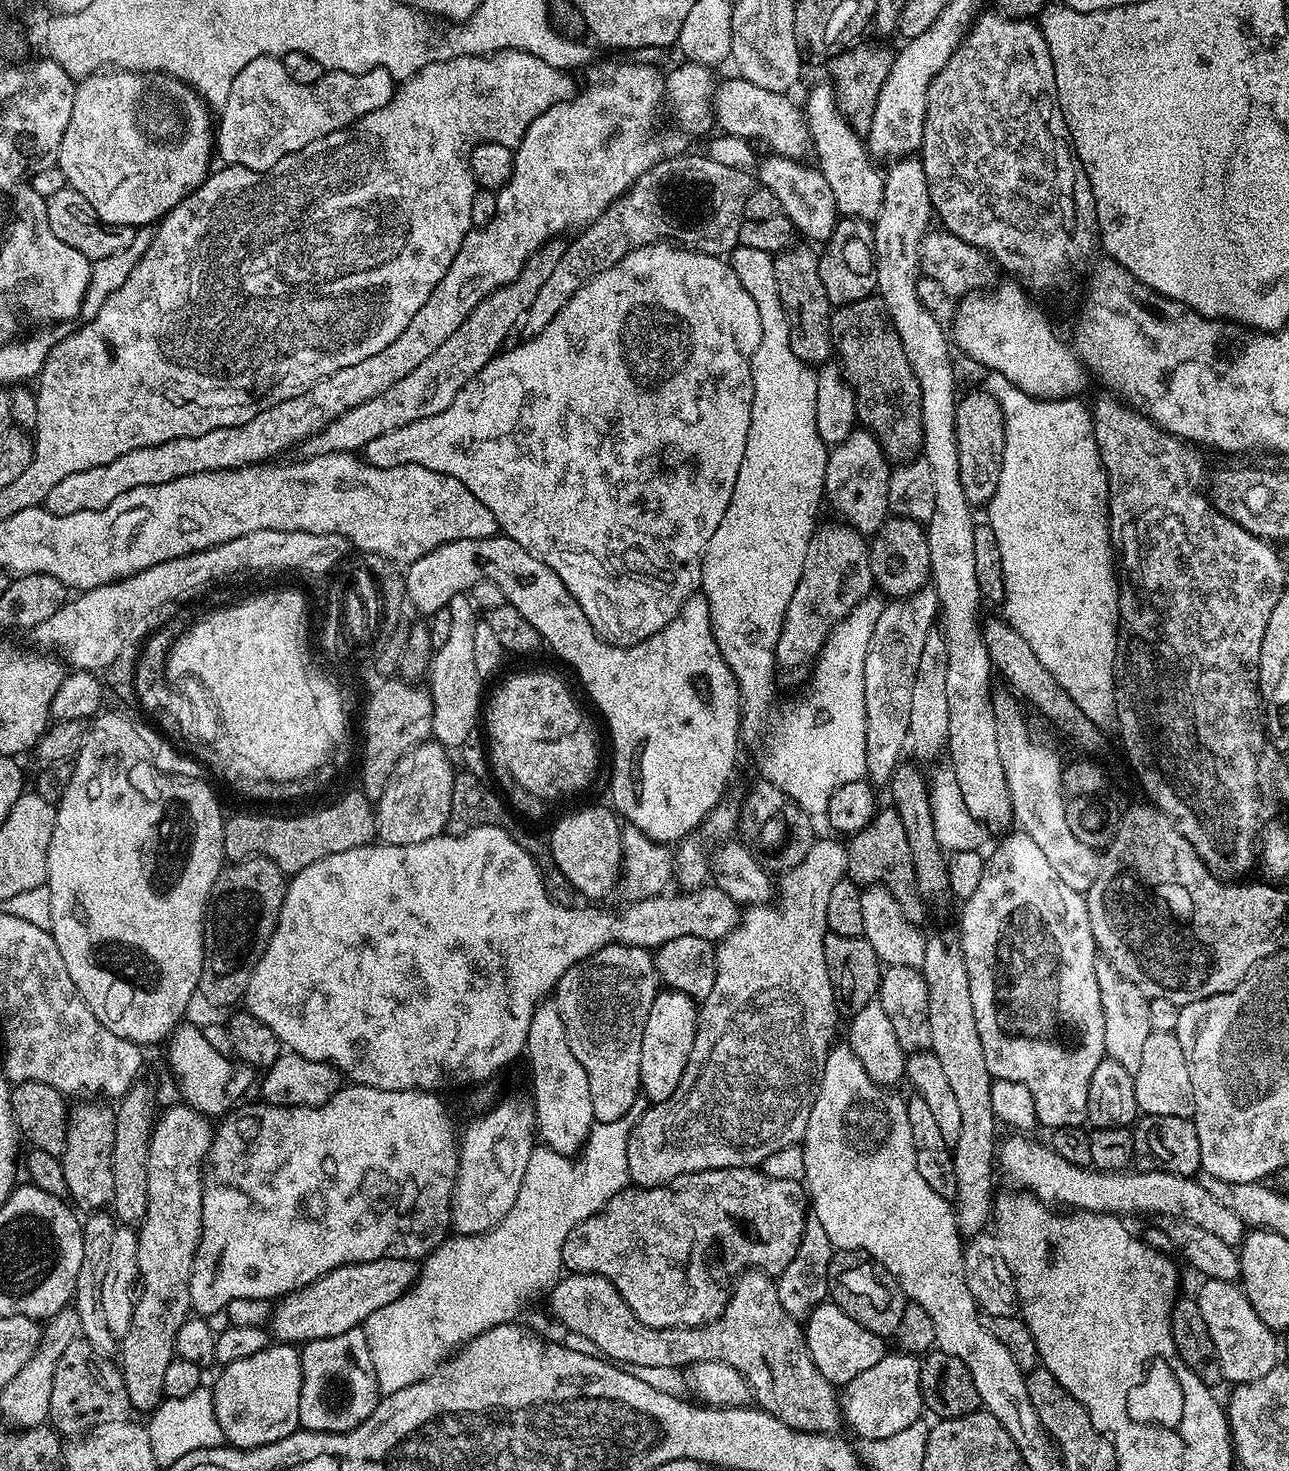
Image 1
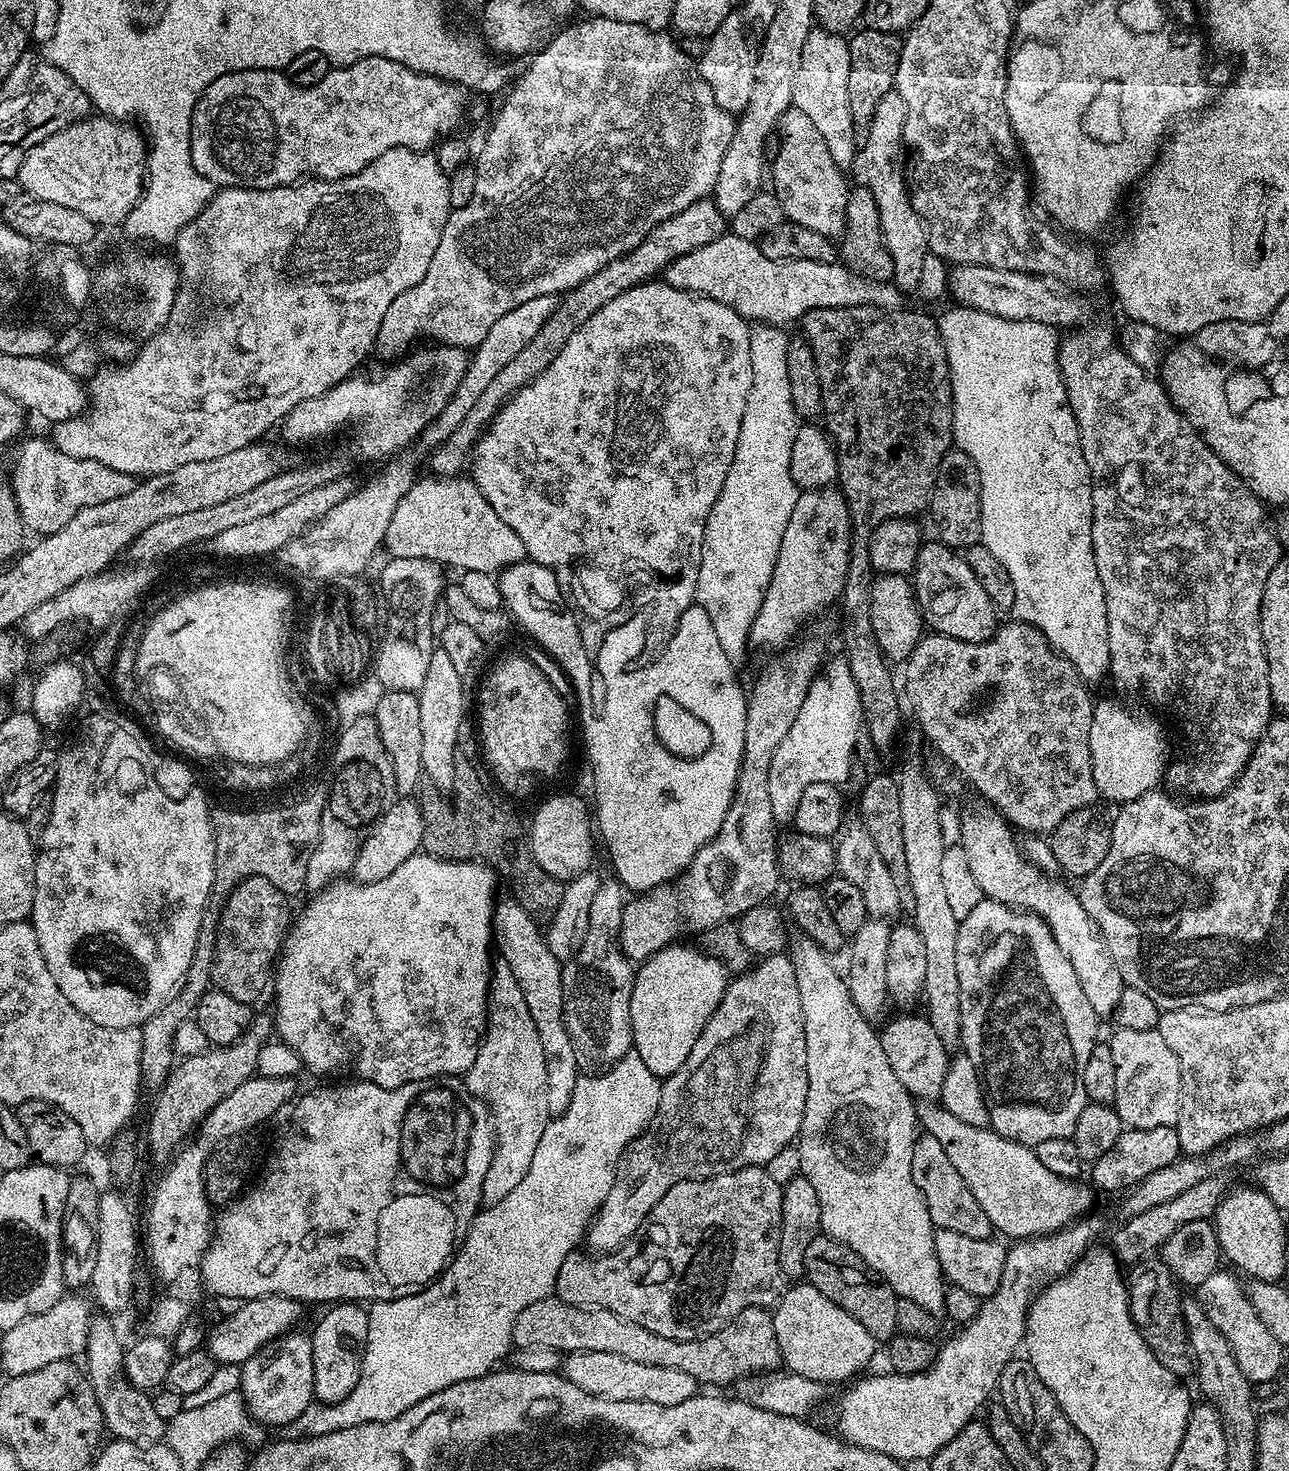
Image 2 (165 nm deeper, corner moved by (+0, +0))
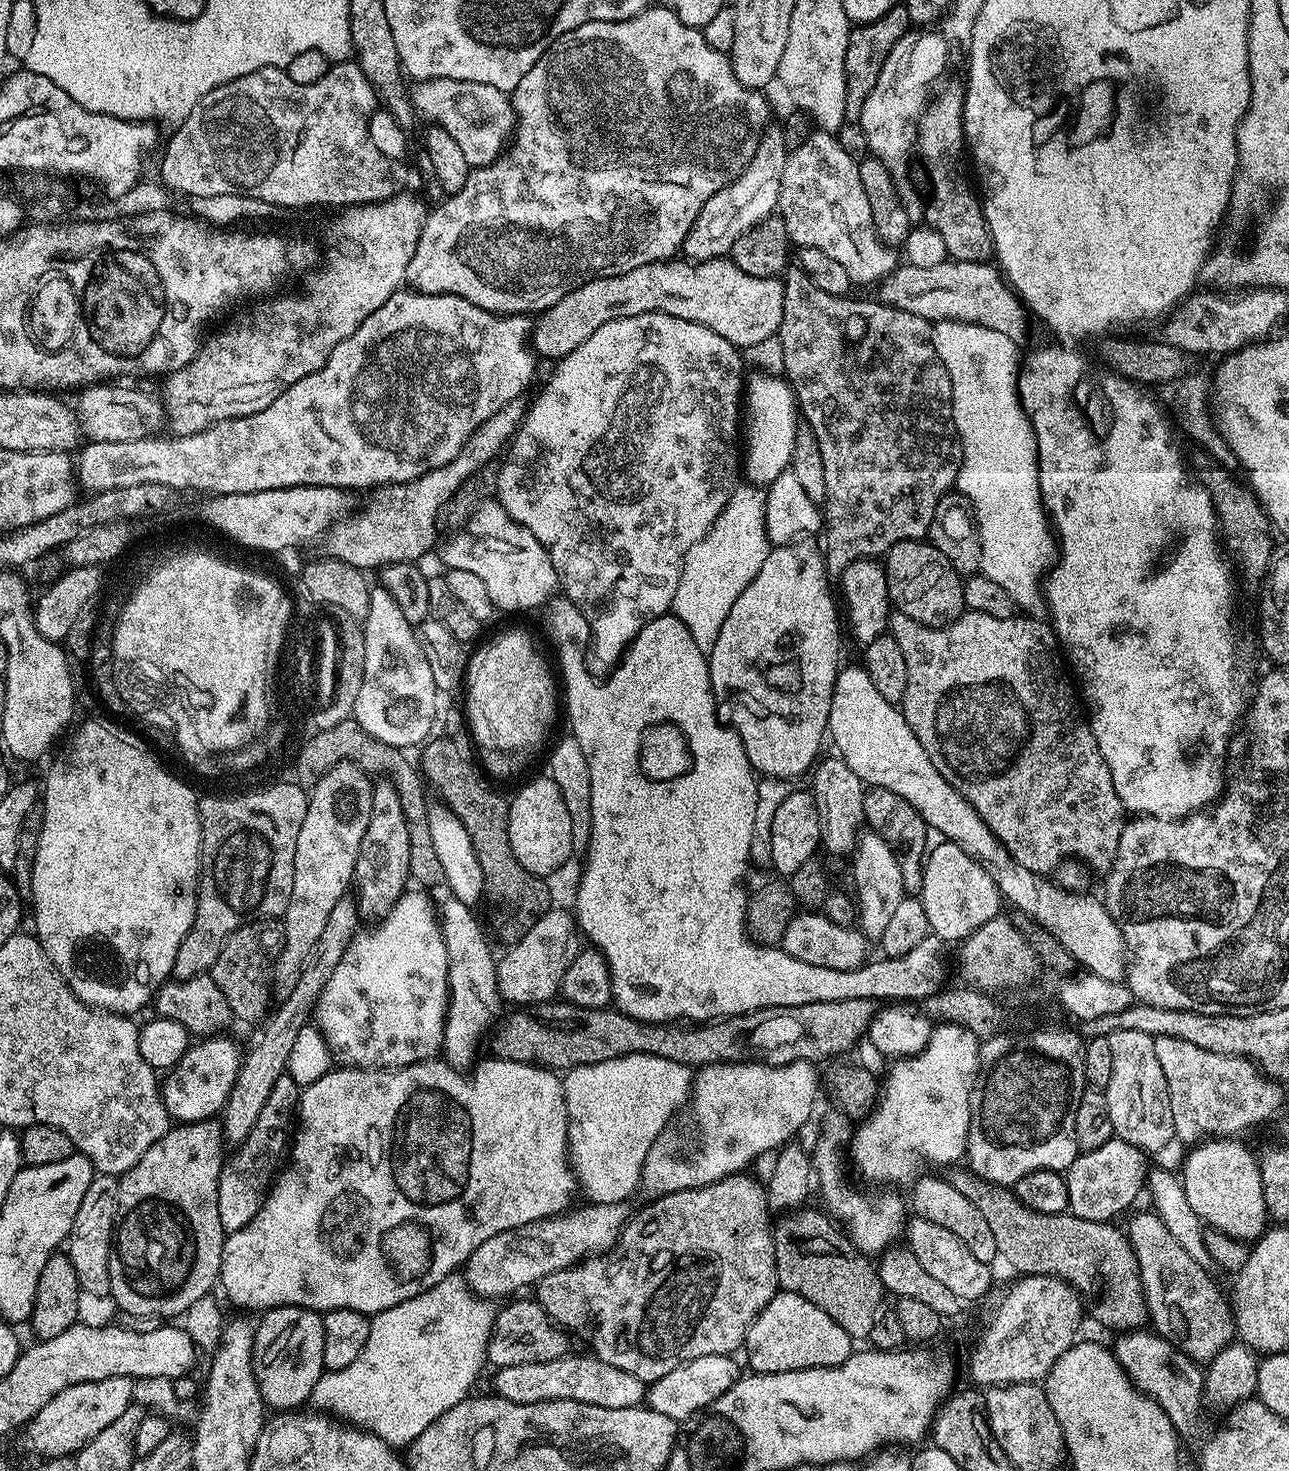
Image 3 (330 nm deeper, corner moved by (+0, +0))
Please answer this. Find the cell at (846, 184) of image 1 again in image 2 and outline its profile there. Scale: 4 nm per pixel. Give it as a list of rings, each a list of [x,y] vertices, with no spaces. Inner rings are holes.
[[[814,30],[802,46],[802,62],[798,75],[794,77],[792,103],[810,122],[814,122],[818,134],[830,150],[830,158],[841,170],[848,170],[858,160],[858,141],[854,130],[854,118],[850,118],[850,50],[848,40],[835,32]]]

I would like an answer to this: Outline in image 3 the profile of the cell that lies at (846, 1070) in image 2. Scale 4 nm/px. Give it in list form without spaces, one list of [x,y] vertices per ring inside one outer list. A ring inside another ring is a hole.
[[[837,1114],[832,1124],[824,1128],[820,1141],[814,1148],[814,1172],[818,1177],[818,1192],[824,1195],[827,1211],[846,1229],[846,1235],[852,1245],[869,1258],[879,1257],[888,1248],[897,1243],[896,1240],[906,1232],[906,1204],[895,1196],[895,1191],[884,1190],[881,1196],[867,1196],[864,1192],[855,1192],[844,1181],[844,1168],[840,1165],[840,1143],[847,1141],[850,1136],[850,1124],[843,1115]]]

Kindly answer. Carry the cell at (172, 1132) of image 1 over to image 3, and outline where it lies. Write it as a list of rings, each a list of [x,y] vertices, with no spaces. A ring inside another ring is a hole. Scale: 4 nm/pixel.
[[[344,760],[311,785],[306,818],[302,818],[294,854],[294,890],[282,917],[284,939],[270,972],[270,992],[277,1001],[290,998],[294,986],[298,986],[304,964],[312,957],[314,942],[318,942],[334,906],[345,899],[344,891],[347,888],[349,891],[353,883],[358,846],[372,813],[374,784],[368,780],[369,773],[360,765]]]

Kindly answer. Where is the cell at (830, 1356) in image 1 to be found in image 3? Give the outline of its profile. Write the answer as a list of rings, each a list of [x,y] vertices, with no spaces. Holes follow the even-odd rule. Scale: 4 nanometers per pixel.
[[[780,1290],[748,1327],[747,1348],[748,1364],[752,1367],[749,1369],[759,1374],[838,1366],[852,1355],[854,1341],[830,1314],[826,1314],[826,1310],[818,1310],[814,1302],[798,1294]]]

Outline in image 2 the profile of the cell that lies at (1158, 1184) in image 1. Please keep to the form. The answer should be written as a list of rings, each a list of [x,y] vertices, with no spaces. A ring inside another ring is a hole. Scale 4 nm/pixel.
[[[915,1099],[914,1104],[919,1127],[941,1143],[942,1150],[954,1165],[954,1170],[958,1171],[962,1180],[970,1187],[974,1198],[977,1199],[993,1229],[999,1235],[1004,1234],[1010,1237],[1010,1240],[1048,1235],[1057,1232],[1058,1229],[1067,1228],[1068,1225],[1085,1217],[1091,1211],[1089,1208],[1092,1204],[1093,1189],[1087,1183],[1084,1185],[1079,1181],[1066,1180],[1056,1174],[1051,1174],[1050,1170],[1039,1162],[1033,1147],[1016,1143],[1012,1139],[1004,1139],[990,1126],[970,1126],[962,1122],[960,1118],[954,1118],[954,1114],[944,1109],[937,1101]]]

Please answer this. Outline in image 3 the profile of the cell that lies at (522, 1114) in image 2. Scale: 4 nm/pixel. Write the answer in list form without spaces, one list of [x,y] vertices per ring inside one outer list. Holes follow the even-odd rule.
[[[450,894],[445,895],[445,900],[438,904],[438,923],[448,955],[448,1013],[444,1016],[442,1056],[449,1066],[457,1070],[468,1070],[472,1063],[472,1067],[477,1063],[476,1051],[480,1048],[480,1039],[489,1035],[490,1029],[502,1016],[502,1001],[496,977],[498,960],[495,955],[492,957],[492,948],[484,941],[485,925],[480,925],[472,912],[475,911],[469,905],[458,902],[458,898]]]

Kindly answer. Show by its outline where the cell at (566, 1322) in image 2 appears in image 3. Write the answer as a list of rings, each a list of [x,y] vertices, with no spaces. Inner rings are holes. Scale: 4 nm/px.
[[[520,1298],[509,1299],[505,1303],[509,1304],[497,1311],[488,1343],[487,1363],[491,1367],[493,1364],[493,1369],[499,1370],[506,1366],[526,1366],[526,1362],[550,1362],[554,1358],[569,1355],[569,1333],[555,1324],[534,1298],[516,1299]]]

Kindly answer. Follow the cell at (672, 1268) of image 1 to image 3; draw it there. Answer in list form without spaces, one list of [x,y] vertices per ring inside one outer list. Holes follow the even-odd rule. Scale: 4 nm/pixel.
[[[752,1174],[727,1176],[713,1184],[690,1190],[678,1190],[665,1196],[657,1196],[640,1213],[633,1215],[620,1231],[616,1245],[599,1256],[590,1256],[579,1264],[571,1264],[569,1268],[554,1270],[554,1274],[546,1274],[540,1283],[535,1285],[534,1299],[546,1310],[548,1317],[555,1324],[567,1330],[573,1337],[581,1336],[589,1344],[591,1355],[602,1362],[610,1362],[610,1366],[618,1366],[618,1370],[626,1370],[626,1374],[634,1374],[639,1380],[651,1382],[669,1374],[670,1370],[690,1362],[694,1358],[708,1354],[726,1355],[736,1351],[735,1348],[745,1343],[748,1327],[756,1321],[759,1314],[771,1300],[776,1297],[776,1259],[774,1258],[773,1217],[768,1206],[768,1193],[765,1185]]]

